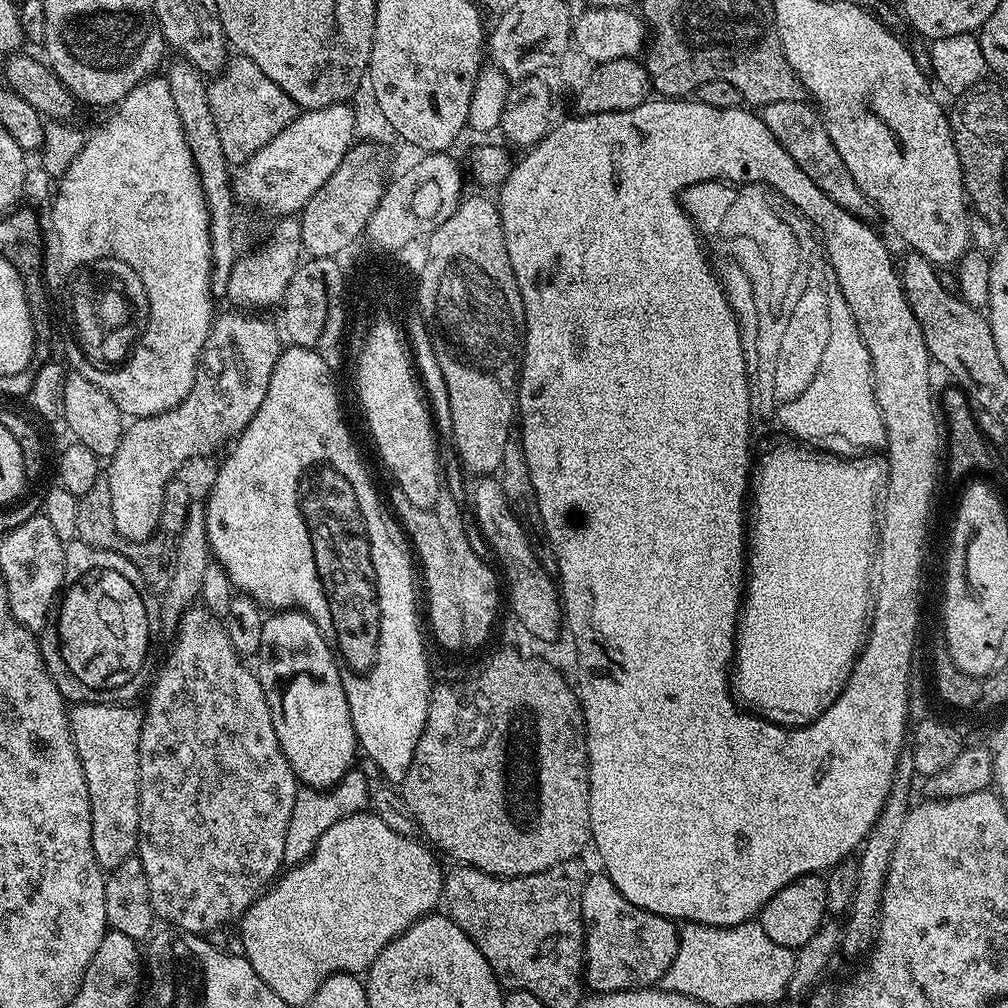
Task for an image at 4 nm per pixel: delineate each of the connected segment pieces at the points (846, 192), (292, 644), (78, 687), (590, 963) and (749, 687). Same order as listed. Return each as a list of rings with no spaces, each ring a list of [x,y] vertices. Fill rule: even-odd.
[[[807,99],[794,102],[770,102],[763,105],[762,115],[773,140],[777,140],[781,148],[786,150],[786,154],[790,154],[790,158],[794,158],[794,162],[802,166],[805,177],[811,180],[823,195],[834,198],[834,202],[838,202],[838,206],[842,206],[844,210],[850,210],[854,218],[869,222],[877,219],[877,208],[858,188],[858,183],[830,140],[830,134],[827,133],[819,111]],[[787,120],[792,124],[784,124]]]
[[[276,610],[265,619],[262,626],[262,642],[258,659],[255,661],[254,671],[260,680],[262,690],[266,694],[266,706],[270,706],[270,718],[274,718],[274,734],[278,734],[278,746],[282,746],[282,754],[286,754],[286,762],[290,762],[290,766],[294,770],[297,781],[306,788],[318,788],[327,790],[340,781],[348,772],[353,771],[352,764],[358,757],[358,745],[356,743],[356,735],[354,734],[354,722],[350,718],[350,706],[346,702],[346,690],[342,690],[342,678],[340,677],[340,665],[336,663],[336,655],[330,650],[330,646],[326,642],[326,638],[322,638],[322,630],[318,630],[318,626],[305,612],[295,610]]]
[[[78,539],[65,543],[64,589],[38,636],[46,670],[50,678],[54,678],[54,686],[58,686],[65,701],[73,705],[132,702],[144,687],[144,691],[149,687],[157,667],[155,648],[162,621],[157,597],[152,594],[140,596],[136,589],[144,587],[142,574],[130,558],[110,550],[86,546],[86,542]]]
[[[607,874],[599,875],[589,875],[586,890],[582,890],[587,987],[599,994],[659,985],[678,954],[680,928],[677,921],[634,906]]]
[[[791,444],[790,446],[783,445],[781,448],[775,449],[773,453],[769,453],[768,456],[764,457],[763,462],[755,464],[750,473],[750,511],[746,516],[746,583],[742,593],[740,619],[736,625],[734,663],[730,668],[730,687],[734,693],[735,699],[739,701],[741,705],[747,706],[753,713],[758,714],[760,719],[767,720],[769,724],[783,724],[786,728],[802,728],[806,724],[812,724],[837,700],[837,698],[840,697],[842,690],[846,686],[846,682],[850,678],[852,665],[856,663],[856,657],[859,656],[860,649],[864,647],[864,641],[870,627],[870,577],[874,572],[874,537],[878,532],[878,492],[876,496],[876,487],[878,487],[879,484],[881,487],[882,481],[887,475],[887,465],[872,466],[869,460],[865,460],[863,464],[841,463],[838,459],[829,459],[827,457],[812,455],[812,452],[807,451],[804,446],[796,448],[795,444]]]

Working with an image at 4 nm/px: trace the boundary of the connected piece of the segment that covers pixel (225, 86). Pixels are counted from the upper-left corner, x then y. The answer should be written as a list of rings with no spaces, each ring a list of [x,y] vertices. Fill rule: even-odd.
[[[239,54],[227,61],[219,75],[207,85],[207,90],[222,153],[232,166],[246,163],[270,142],[270,138],[286,130],[298,114],[295,102],[277,84],[270,82],[270,78],[266,78],[250,58]]]

